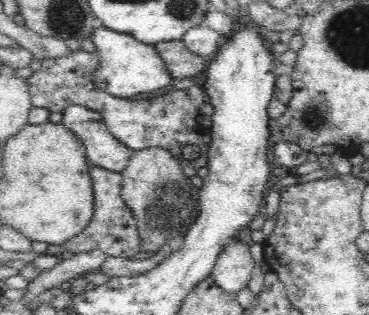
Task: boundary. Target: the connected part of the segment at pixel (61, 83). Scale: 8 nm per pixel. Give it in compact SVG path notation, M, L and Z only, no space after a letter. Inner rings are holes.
M69 51L64 57L56 57L41 61L41 67L25 79L31 95L31 107L48 109L49 113L63 113L71 105L86 106L96 110L102 117L104 125L117 141L126 145L133 152L147 148L163 148L172 156L176 156L182 165L184 175L188 178L196 176L196 171L207 166L209 148L203 141L202 128L196 118L199 110L192 104L188 89L170 91L152 99L136 99L112 97L106 92L96 89L92 82L92 71L98 65L98 54L92 51ZM186 145L194 145L199 155L194 160L186 160L182 149Z

